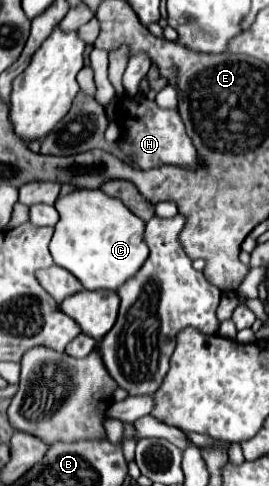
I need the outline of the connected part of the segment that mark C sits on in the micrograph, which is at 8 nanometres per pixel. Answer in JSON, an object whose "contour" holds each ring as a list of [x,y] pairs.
{"contour":[[[103,191],[69,193],[55,203],[61,219],[55,225],[55,235],[49,243],[55,265],[73,273],[81,285],[89,291],[109,289],[117,291],[127,279],[131,279],[149,255],[143,233],[145,223],[135,217],[121,201],[107,197]]]}

